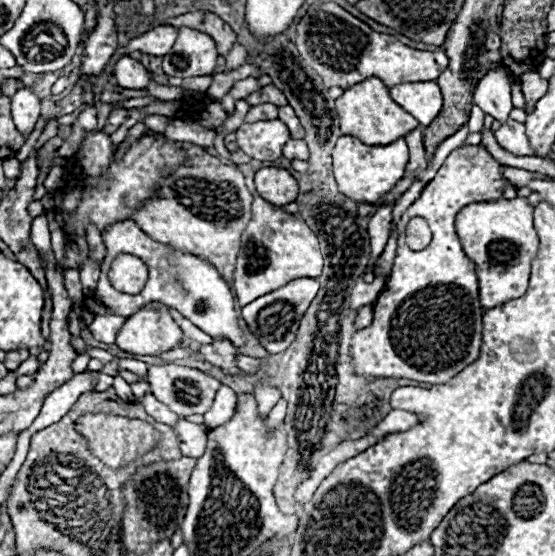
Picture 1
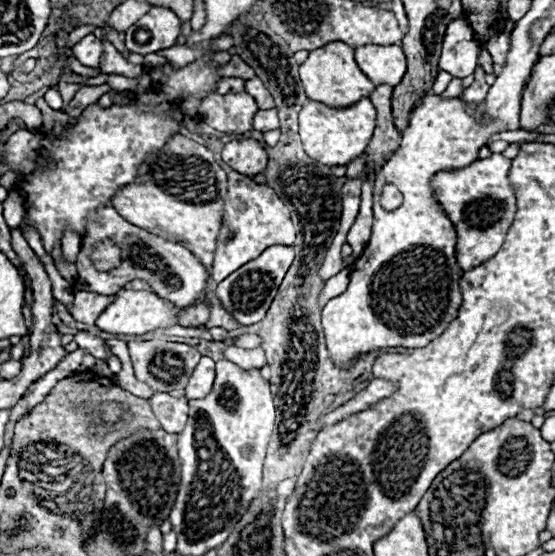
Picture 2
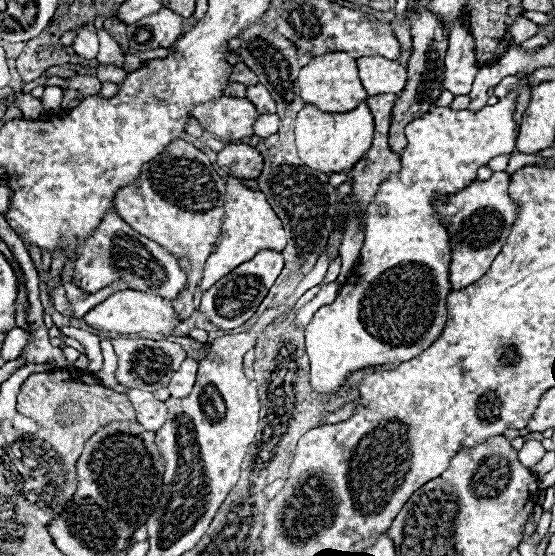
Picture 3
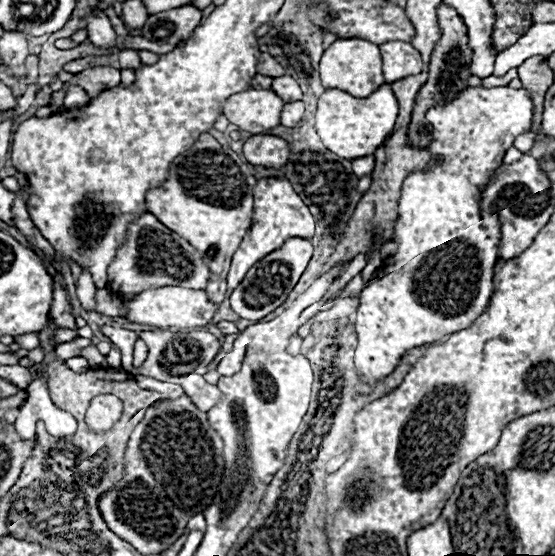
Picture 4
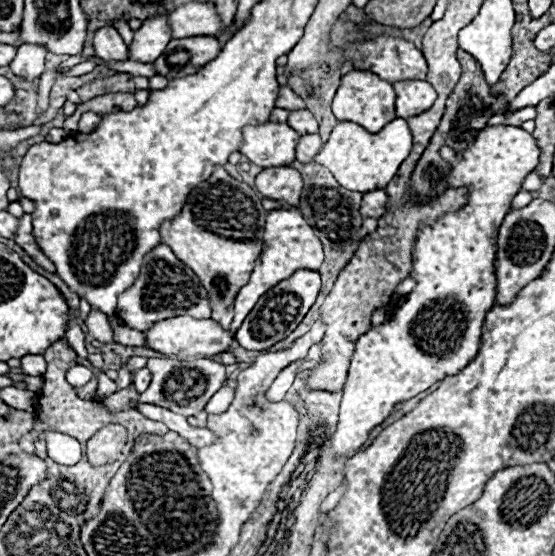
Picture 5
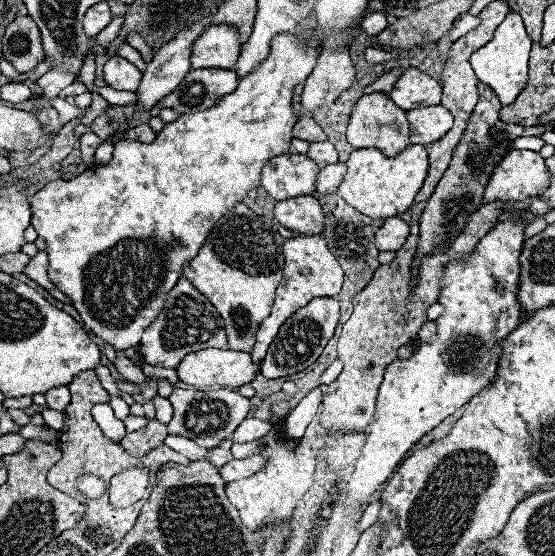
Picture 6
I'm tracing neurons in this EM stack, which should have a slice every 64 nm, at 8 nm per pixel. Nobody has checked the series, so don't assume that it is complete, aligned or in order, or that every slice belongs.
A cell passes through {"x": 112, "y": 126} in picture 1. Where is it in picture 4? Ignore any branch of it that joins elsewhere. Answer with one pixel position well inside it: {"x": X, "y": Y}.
{"x": 95, "y": 80}

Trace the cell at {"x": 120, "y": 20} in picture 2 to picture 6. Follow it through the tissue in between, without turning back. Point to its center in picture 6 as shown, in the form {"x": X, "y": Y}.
{"x": 220, "y": 47}

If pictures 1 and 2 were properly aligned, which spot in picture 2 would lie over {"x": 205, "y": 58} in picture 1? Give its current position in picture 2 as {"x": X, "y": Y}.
{"x": 167, "y": 34}

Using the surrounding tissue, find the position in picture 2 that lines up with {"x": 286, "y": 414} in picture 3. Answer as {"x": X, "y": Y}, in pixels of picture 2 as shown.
{"x": 305, "y": 406}

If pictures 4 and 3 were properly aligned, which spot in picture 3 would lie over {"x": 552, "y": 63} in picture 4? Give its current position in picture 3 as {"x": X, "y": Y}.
{"x": 531, "y": 83}

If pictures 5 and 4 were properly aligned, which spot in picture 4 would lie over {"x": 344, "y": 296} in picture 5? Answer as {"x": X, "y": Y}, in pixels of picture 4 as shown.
{"x": 337, "y": 261}

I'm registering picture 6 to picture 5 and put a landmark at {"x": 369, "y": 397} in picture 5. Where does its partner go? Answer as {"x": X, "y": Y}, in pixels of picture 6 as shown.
{"x": 393, "y": 425}

